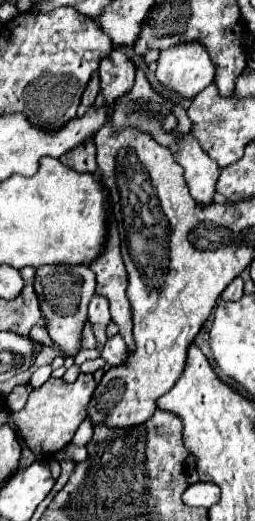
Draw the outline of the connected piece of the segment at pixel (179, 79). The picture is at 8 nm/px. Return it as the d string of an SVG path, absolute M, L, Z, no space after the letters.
M200 42L176 44L160 50L156 78L184 98L192 98L212 84L214 72L214 64Z

